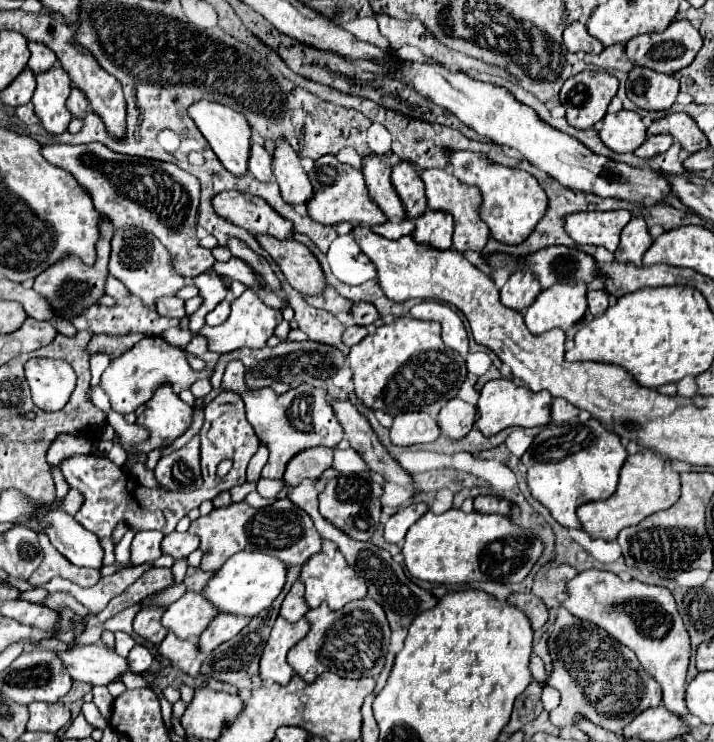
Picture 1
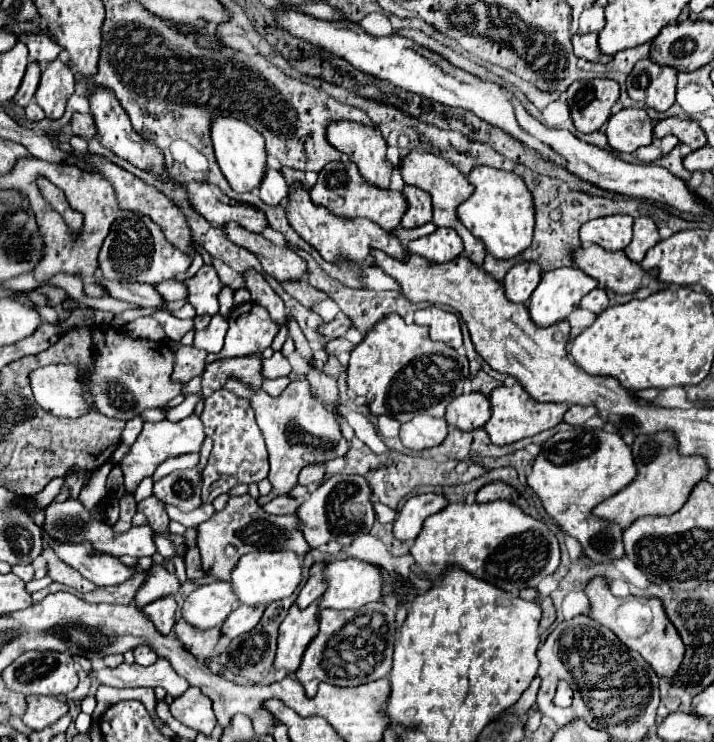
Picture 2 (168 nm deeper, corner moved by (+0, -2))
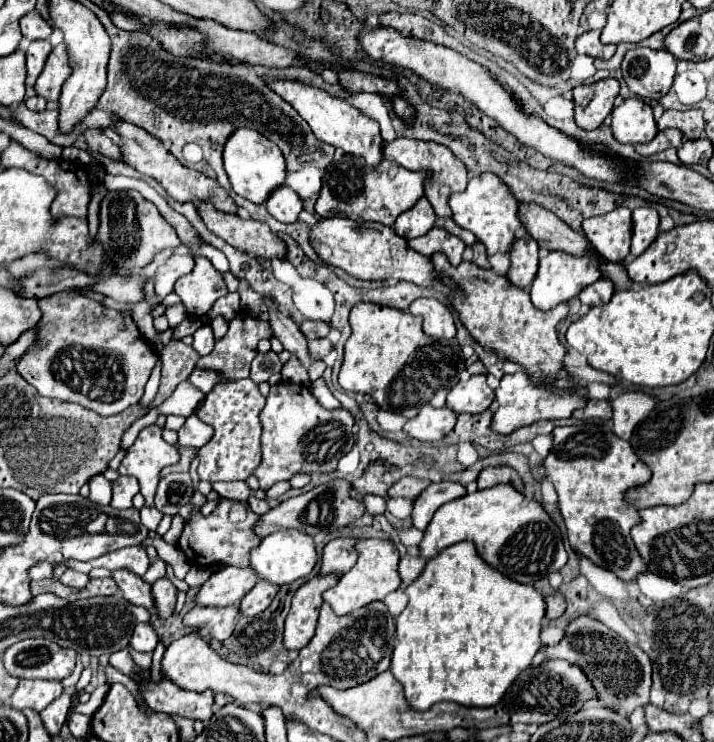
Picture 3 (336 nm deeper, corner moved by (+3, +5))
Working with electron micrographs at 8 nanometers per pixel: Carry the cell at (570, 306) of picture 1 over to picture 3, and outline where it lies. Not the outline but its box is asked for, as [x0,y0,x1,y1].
[531,252,601,312]

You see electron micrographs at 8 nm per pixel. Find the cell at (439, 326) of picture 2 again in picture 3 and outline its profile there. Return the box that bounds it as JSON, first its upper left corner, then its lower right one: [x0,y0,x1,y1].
[409,298,457,338]

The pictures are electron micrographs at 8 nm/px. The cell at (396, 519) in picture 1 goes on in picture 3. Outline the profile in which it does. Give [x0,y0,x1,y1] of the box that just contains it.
[411,482,465,530]

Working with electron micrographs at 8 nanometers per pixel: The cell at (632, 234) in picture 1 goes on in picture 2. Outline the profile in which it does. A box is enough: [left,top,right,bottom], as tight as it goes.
[624,217,660,263]

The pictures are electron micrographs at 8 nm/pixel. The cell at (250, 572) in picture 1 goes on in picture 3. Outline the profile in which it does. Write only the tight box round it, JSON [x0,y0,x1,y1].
[249,530,317,586]

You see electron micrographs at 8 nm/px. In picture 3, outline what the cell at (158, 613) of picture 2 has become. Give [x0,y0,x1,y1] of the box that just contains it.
[153,578,177,620]

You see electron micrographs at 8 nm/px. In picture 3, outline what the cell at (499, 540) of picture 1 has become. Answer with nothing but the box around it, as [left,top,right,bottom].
[419,484,567,584]

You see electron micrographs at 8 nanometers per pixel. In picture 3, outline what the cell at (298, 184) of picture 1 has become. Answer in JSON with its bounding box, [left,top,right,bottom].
[309,216,435,286]

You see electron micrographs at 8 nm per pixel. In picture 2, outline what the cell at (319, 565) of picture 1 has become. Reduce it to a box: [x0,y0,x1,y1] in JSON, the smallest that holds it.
[320,559,384,609]

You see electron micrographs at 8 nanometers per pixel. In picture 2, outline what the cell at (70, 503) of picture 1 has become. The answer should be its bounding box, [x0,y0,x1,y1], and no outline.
[80,463,110,509]

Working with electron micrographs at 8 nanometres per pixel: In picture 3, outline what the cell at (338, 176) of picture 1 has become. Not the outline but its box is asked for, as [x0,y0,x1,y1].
[315,154,425,226]

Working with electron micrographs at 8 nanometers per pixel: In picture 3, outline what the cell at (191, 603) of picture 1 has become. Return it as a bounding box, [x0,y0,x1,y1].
[195,566,259,606]

